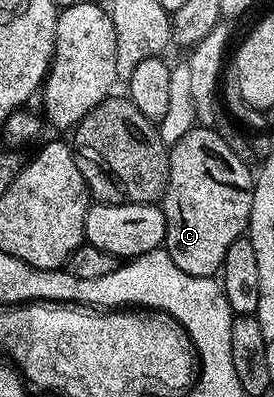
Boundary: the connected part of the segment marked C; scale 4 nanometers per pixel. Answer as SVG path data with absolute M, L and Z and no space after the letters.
M197 125L192 131L176 140L168 148L169 180L163 196L165 213L165 242L163 249L183 269L183 273L191 273L195 277L208 279L216 276L223 265L223 257L227 257L227 249L231 244L248 232L251 205L253 204L254 172L249 172L250 164L244 159L235 157L223 141L223 137L212 126Z

